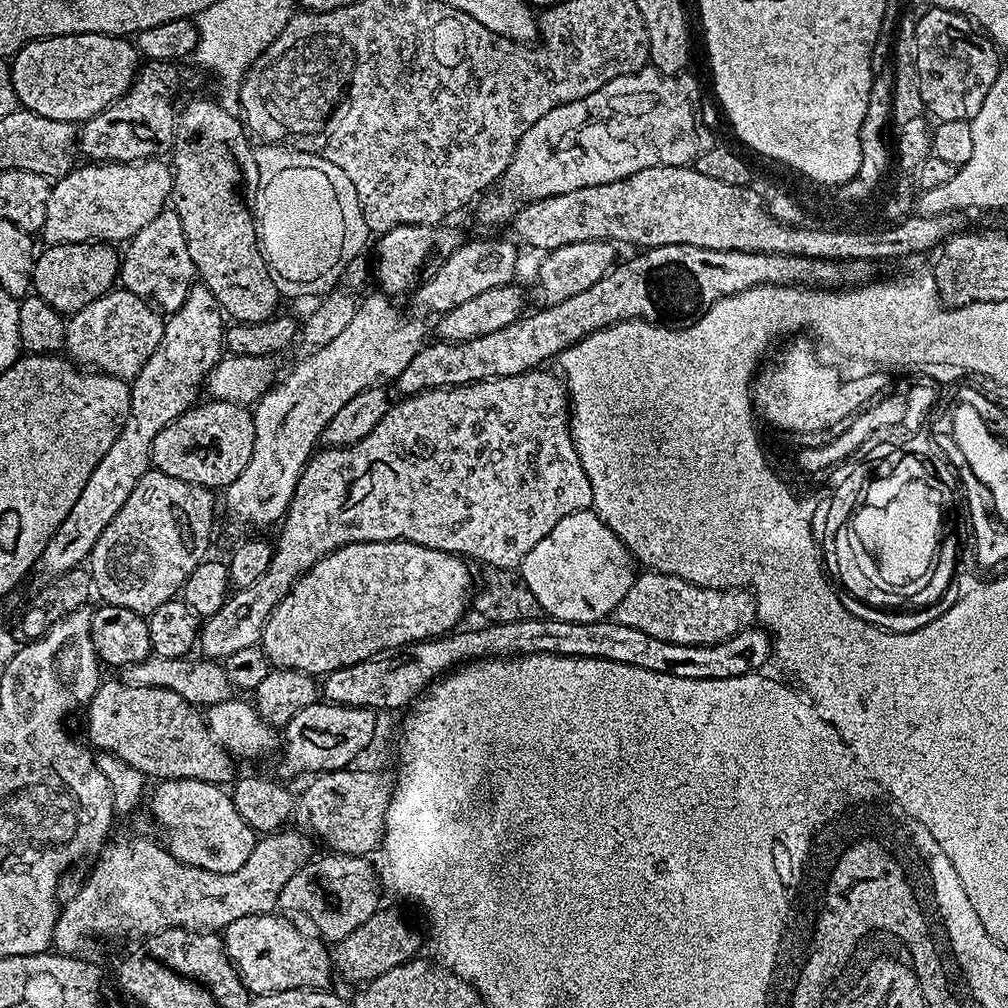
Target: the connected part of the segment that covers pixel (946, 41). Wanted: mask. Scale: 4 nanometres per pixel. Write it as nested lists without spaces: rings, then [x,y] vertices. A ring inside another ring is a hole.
[[[934,7],[917,19],[916,41],[922,102],[927,115],[936,116],[937,121],[971,122],[974,114],[982,110],[982,102],[986,102],[986,94],[990,94],[990,86],[994,86],[994,78],[1000,73],[1002,61],[997,45],[961,12]]]

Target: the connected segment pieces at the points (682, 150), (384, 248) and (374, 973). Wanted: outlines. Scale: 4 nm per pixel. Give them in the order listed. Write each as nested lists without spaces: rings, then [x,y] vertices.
[[[649,66],[629,76],[614,78],[610,82],[606,82],[606,86],[594,90],[594,94],[590,94],[586,98],[558,106],[554,110],[550,110],[550,114],[542,114],[542,118],[538,118],[538,122],[534,122],[534,126],[530,126],[530,130],[526,130],[526,134],[524,134],[518,142],[518,146],[510,158],[510,164],[506,166],[506,170],[498,181],[498,189],[500,188],[500,192],[496,192],[497,190],[489,190],[479,197],[478,203],[475,205],[475,208],[477,207],[477,218],[484,224],[504,223],[505,225],[516,215],[519,208],[535,200],[546,198],[547,196],[561,196],[570,190],[578,190],[586,186],[598,186],[606,182],[621,180],[630,174],[638,174],[638,170],[646,170],[650,166],[662,166],[663,164],[666,166],[691,165],[700,153],[705,152],[707,148],[713,147],[714,139],[712,140],[711,130],[708,129],[706,125],[700,124],[699,118],[696,117],[700,112],[700,84],[694,77],[688,75],[689,74],[677,74],[675,76],[667,76],[666,73]]]
[[[403,224],[394,226],[389,232],[379,237],[380,245],[376,248],[376,260],[374,256],[374,276],[380,279],[379,287],[385,291],[396,290],[404,292],[415,289],[421,279],[420,271],[428,264],[428,259],[433,260],[433,265],[438,266],[454,250],[458,250],[462,243],[462,237],[448,226],[435,224]]]
[[[380,908],[362,926],[358,926],[346,939],[335,945],[334,968],[339,975],[341,972],[350,980],[367,982],[393,969],[394,966],[413,959],[419,953],[419,946],[415,932],[400,923],[396,911]]]

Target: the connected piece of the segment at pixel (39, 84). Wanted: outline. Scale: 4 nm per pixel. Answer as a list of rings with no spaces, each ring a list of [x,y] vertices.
[[[97,32],[48,36],[21,46],[11,57],[10,71],[16,103],[23,111],[76,124],[106,110],[128,92],[138,71],[138,53],[135,43],[122,36]]]

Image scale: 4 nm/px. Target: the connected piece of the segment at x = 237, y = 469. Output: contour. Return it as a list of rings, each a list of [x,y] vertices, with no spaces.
[[[205,399],[187,408],[170,426],[154,438],[151,467],[184,482],[202,484],[213,490],[227,489],[246,470],[250,454],[254,454],[253,409],[229,400]]]

